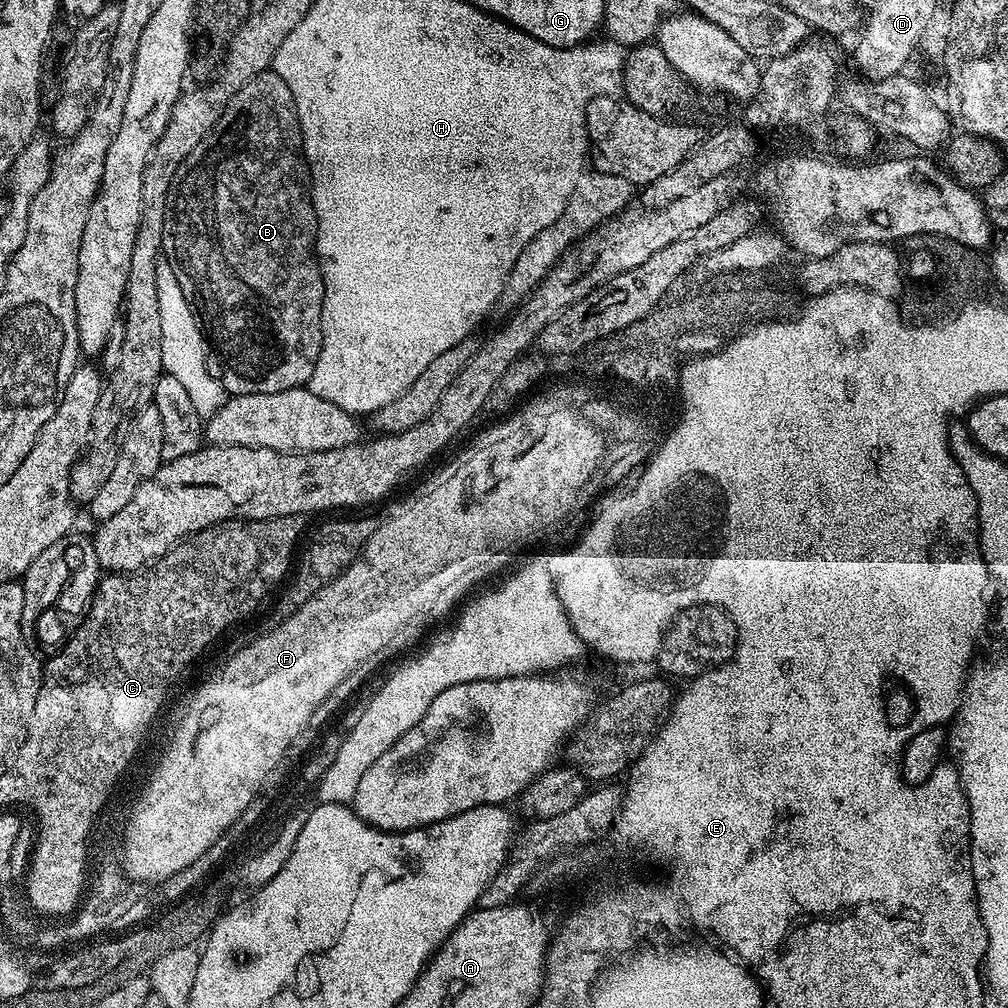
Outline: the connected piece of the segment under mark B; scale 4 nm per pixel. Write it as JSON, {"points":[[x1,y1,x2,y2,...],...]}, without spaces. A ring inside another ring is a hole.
{"points":[[274,71,258,74,232,101,224,107,218,122,190,150,190,154,180,164,166,206,164,223,163,255,174,262,178,286,186,294,192,311,196,313,201,329,210,349,210,360,214,365,214,375,224,385,225,393,233,396,242,394,274,394,291,388,302,388,314,374,318,354,321,353,324,337,324,311,327,304,327,281,324,274,323,256,320,253,320,212,316,206,316,172,312,171,312,156,308,156,308,140,305,140,304,122,301,120,296,94,289,87,284,76,278,78]]}

